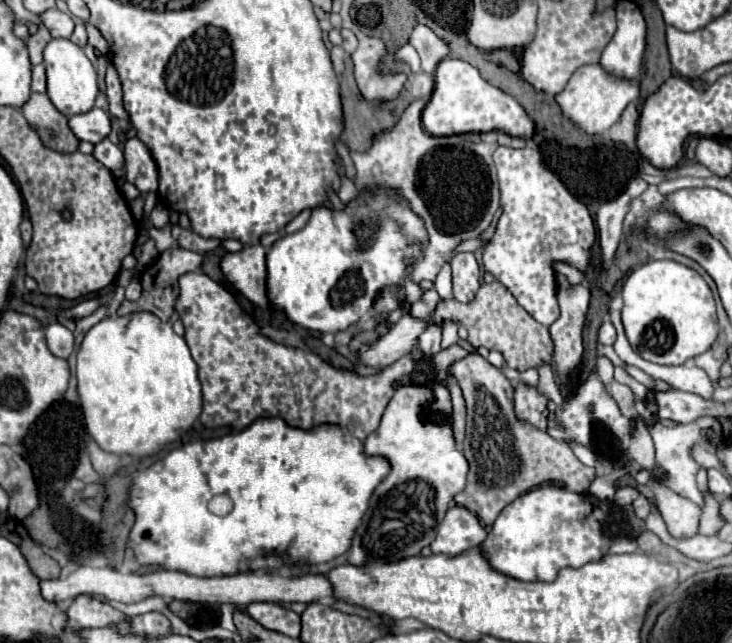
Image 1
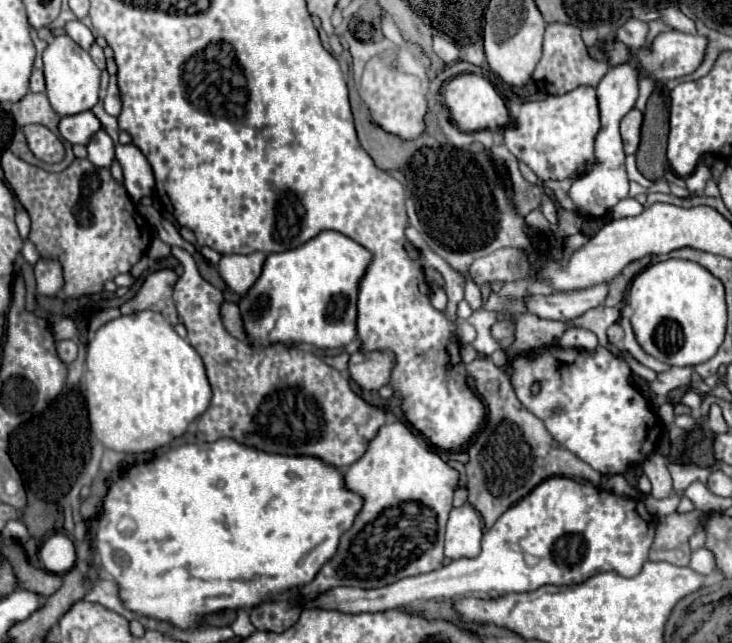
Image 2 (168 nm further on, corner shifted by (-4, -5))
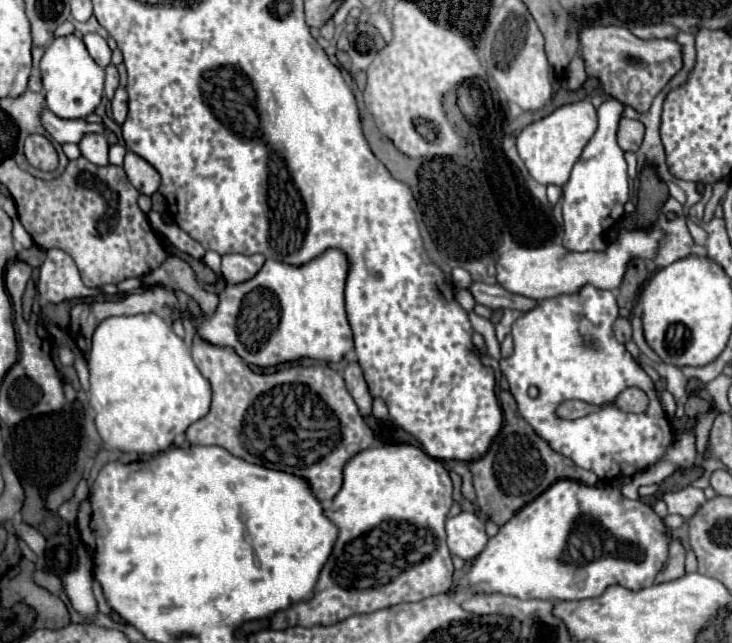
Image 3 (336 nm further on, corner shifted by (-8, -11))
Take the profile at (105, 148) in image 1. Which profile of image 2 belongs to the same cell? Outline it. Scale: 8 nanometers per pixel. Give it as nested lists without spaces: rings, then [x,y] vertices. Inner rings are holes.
[[[105,129],[97,131],[89,143],[85,145],[87,147],[87,159],[97,165],[97,167],[111,167],[111,163],[115,161],[115,151],[113,151],[113,141],[111,137],[105,133]]]

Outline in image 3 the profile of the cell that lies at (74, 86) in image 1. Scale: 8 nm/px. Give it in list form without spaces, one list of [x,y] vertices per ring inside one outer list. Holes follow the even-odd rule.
[[[75,35],[57,37],[41,59],[41,77],[45,89],[45,105],[61,119],[81,119],[91,115],[103,99],[103,69],[91,59],[83,41]]]

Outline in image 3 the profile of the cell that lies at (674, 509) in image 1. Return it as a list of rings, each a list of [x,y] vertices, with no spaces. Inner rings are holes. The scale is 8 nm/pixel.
[[[671,539],[669,545],[669,559],[663,565],[663,569],[657,573],[655,581],[669,581],[669,579],[677,579],[685,573],[685,547],[681,543],[681,539]]]

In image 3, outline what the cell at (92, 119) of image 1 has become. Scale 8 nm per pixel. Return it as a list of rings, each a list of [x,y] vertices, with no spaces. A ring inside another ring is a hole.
[[[45,109],[41,113],[41,121],[43,121],[43,127],[51,133],[51,137],[61,145],[63,143],[79,143],[89,133],[103,133],[103,127],[97,123],[89,123],[85,119],[67,121],[67,119],[57,117],[49,109]]]

